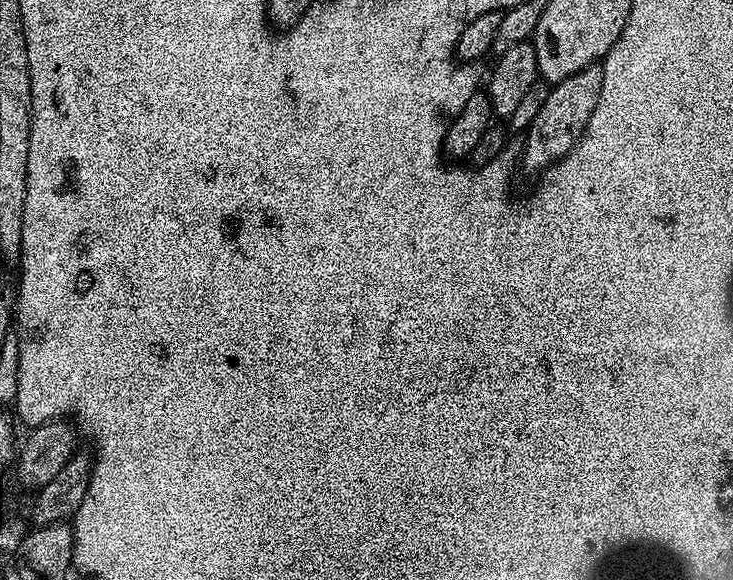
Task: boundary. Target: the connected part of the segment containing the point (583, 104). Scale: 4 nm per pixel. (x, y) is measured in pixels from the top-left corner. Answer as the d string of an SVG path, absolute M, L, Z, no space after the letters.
M593 62L580 72L560 80L547 90L548 97L540 104L540 109L532 116L532 125L528 128L528 137L524 140L524 168L528 172L543 173L544 169L561 160L573 148L584 127L598 104L598 94L602 94L602 74L604 64Z

